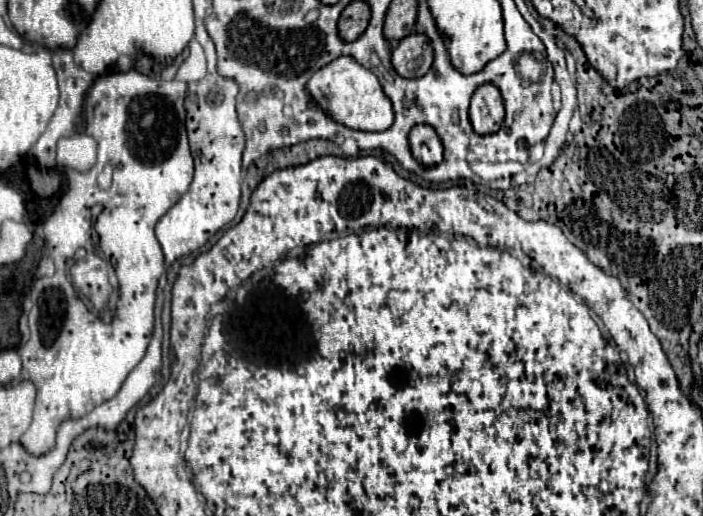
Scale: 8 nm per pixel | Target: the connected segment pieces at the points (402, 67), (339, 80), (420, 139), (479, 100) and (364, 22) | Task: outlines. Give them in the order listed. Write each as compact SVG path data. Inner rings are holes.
M414 33L404 37L398 47L392 51L392 65L398 75L406 79L422 77L428 73L434 61L434 49L426 35Z
M338 57L320 71L312 75L308 81L306 89L310 95L342 125L350 129L360 129L360 131L386 131L392 121L394 121L394 109L392 101L386 97L378 77L362 67L356 59L352 57Z
M414 125L408 139L412 155L422 161L422 165L436 165L442 161L442 141L430 125Z
M480 85L470 101L470 121L478 135L496 133L504 123L504 99L496 85Z
M352 1L340 15L338 31L344 41L354 41L366 31L370 23L370 5L366 1Z

